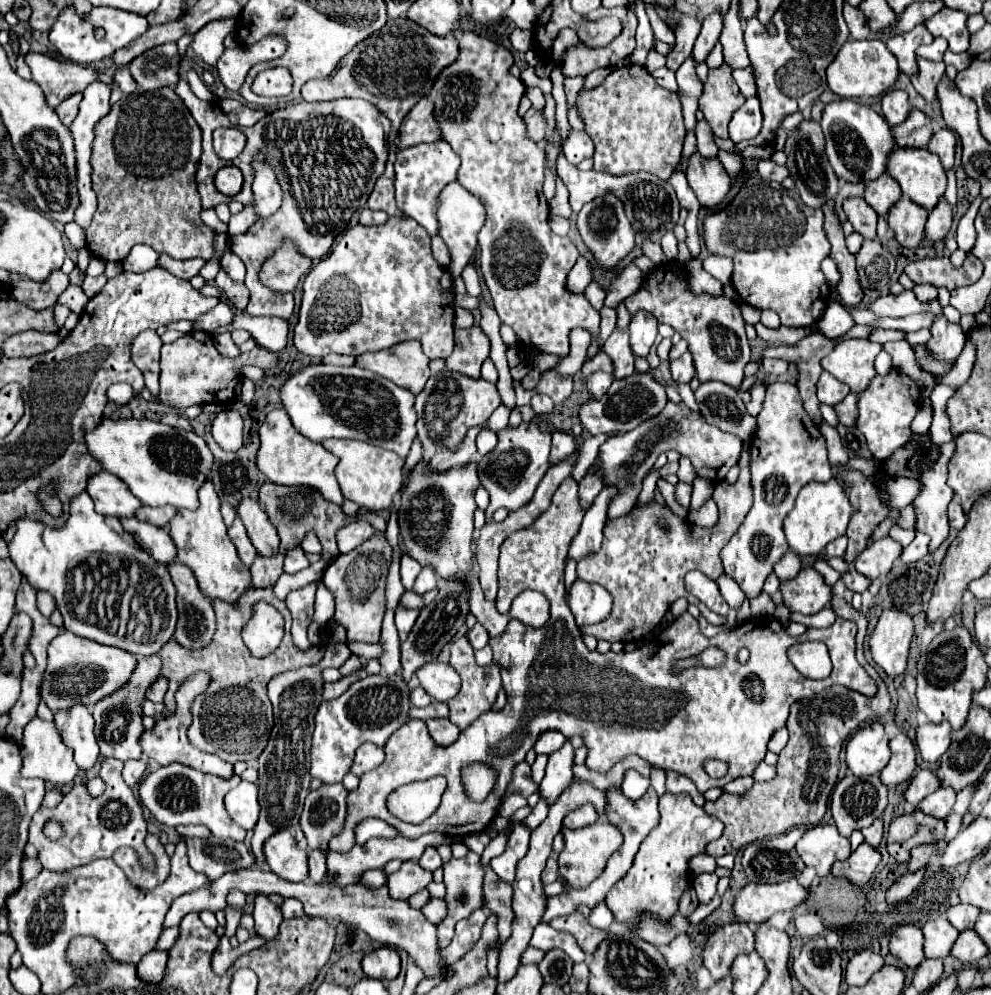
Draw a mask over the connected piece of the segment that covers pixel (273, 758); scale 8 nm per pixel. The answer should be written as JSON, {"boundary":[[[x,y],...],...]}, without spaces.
{"boundary":[[[328,644],[324,658],[316,666],[306,666],[300,670],[284,672],[280,676],[272,678],[268,684],[268,696],[274,706],[274,728],[272,728],[266,750],[258,758],[260,776],[258,776],[256,784],[258,784],[258,800],[260,800],[262,812],[260,812],[258,824],[254,826],[254,836],[252,836],[252,848],[254,848],[256,858],[262,858],[262,844],[270,834],[274,834],[282,828],[288,828],[290,820],[296,820],[296,824],[298,824],[304,798],[310,792],[310,740],[312,740],[312,730],[314,730],[314,714],[322,702],[322,684],[324,684],[320,670],[322,668],[340,668],[346,662],[346,658],[350,658],[350,650],[346,644]]]}

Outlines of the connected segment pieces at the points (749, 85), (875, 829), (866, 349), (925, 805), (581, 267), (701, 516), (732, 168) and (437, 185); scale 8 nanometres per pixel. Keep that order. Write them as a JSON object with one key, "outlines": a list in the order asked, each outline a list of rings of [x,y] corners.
{"outlines":[[[[742,68],[742,70],[734,70],[732,72],[736,84],[740,86],[740,92],[748,98],[748,96],[756,96],[754,92],[754,68]]],[[[874,820],[872,826],[868,826],[868,828],[862,830],[866,842],[868,842],[870,846],[874,846],[874,848],[878,848],[878,844],[880,844],[880,840],[882,840],[882,832],[884,832],[882,820]]],[[[848,338],[840,342],[826,358],[822,358],[822,368],[858,394],[864,392],[876,376],[874,358],[880,350],[882,344],[868,338]]],[[[938,788],[936,792],[932,792],[930,796],[926,796],[926,800],[922,800],[918,804],[918,808],[930,816],[936,816],[936,818],[946,818],[952,810],[956,802],[956,794],[954,794],[954,788]]],[[[580,258],[580,260],[574,264],[574,268],[570,270],[570,276],[566,278],[566,286],[570,288],[570,292],[582,294],[584,288],[590,284],[590,280],[592,280],[590,264],[588,264],[584,258]]],[[[710,498],[700,510],[696,512],[690,512],[688,514],[688,520],[696,526],[704,526],[704,528],[712,528],[718,520],[718,508],[716,508],[716,502]]],[[[720,150],[720,152],[718,152],[718,160],[724,164],[724,168],[726,168],[726,172],[728,172],[730,176],[742,172],[742,158],[738,158],[738,156],[734,156],[734,154],[728,154],[726,150]]],[[[444,140],[438,142],[430,142],[430,144],[418,144],[406,150],[400,150],[396,154],[396,204],[398,208],[406,214],[412,216],[420,226],[424,226],[430,236],[434,236],[438,232],[438,220],[434,216],[436,212],[436,196],[440,194],[440,190],[456,180],[456,170],[460,166],[460,158],[456,156],[456,152],[450,148],[450,144],[446,144]]]]}

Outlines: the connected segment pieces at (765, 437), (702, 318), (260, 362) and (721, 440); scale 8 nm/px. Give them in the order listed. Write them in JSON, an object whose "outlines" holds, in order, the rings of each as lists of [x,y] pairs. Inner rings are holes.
{"outlines":[[[[772,382],[766,386],[766,398],[760,414],[756,416],[756,434],[750,442],[750,454],[754,504],[738,532],[720,554],[724,572],[738,582],[738,586],[746,592],[746,598],[754,598],[762,592],[762,584],[774,570],[774,564],[788,552],[782,520],[794,508],[794,500],[802,486],[811,481],[828,482],[832,478],[826,440],[804,410],[794,384]],[[803,442],[808,442],[808,447],[804,447]]],[[[666,262],[656,266],[648,276],[644,286],[624,300],[630,314],[646,310],[658,318],[658,322],[670,324],[684,340],[690,344],[694,356],[696,376],[700,382],[718,380],[734,390],[740,390],[744,380],[744,366],[750,362],[750,344],[744,332],[744,320],[740,308],[726,296],[694,296],[688,290],[688,278],[682,266]]],[[[190,332],[182,338],[164,344],[160,350],[160,394],[158,402],[170,408],[188,408],[192,404],[208,404],[208,402],[230,402],[234,400],[234,388],[238,382],[238,366],[254,364],[262,370],[268,370],[277,363],[278,356],[263,347],[256,346],[246,352],[246,356],[238,356],[234,360],[218,354],[214,340],[206,332]]],[[[668,400],[666,408],[658,416],[654,416],[654,420],[644,420],[638,428],[626,434],[612,436],[600,446],[600,454],[602,454],[600,472],[604,472],[606,484],[616,484],[620,488],[620,496],[616,496],[610,502],[608,520],[616,520],[618,516],[624,516],[626,512],[630,512],[630,508],[634,508],[634,500],[642,488],[642,480],[646,472],[654,466],[656,458],[666,450],[676,450],[682,456],[690,458],[696,474],[716,484],[724,480],[726,472],[732,466],[738,464],[742,442],[738,436],[726,434],[706,424],[706,420],[698,412],[690,410],[684,402],[676,404]]]]}

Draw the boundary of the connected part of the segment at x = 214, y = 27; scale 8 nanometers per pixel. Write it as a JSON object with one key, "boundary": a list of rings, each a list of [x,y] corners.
{"boundary":[[[212,20],[210,24],[206,24],[206,28],[200,28],[194,34],[194,42],[192,48],[194,52],[208,64],[208,66],[216,66],[218,58],[224,52],[224,38],[236,30],[238,20]]]}

